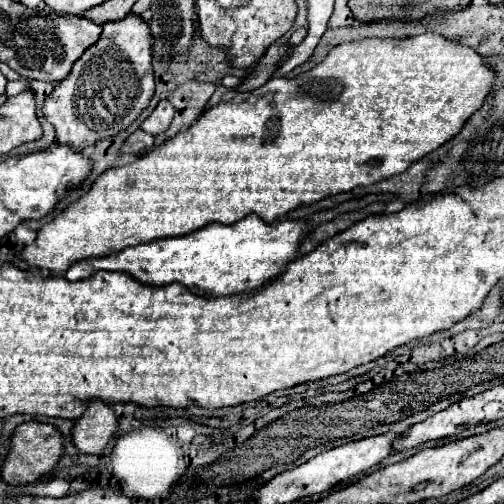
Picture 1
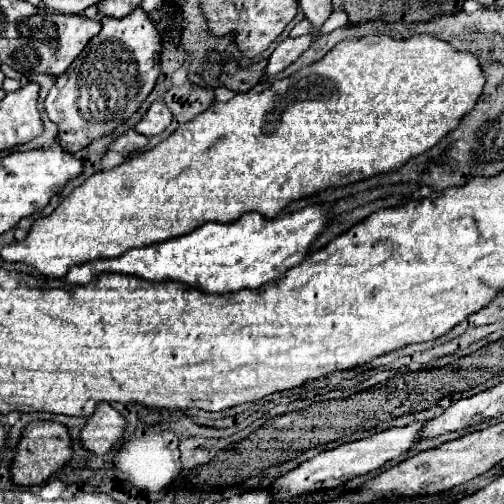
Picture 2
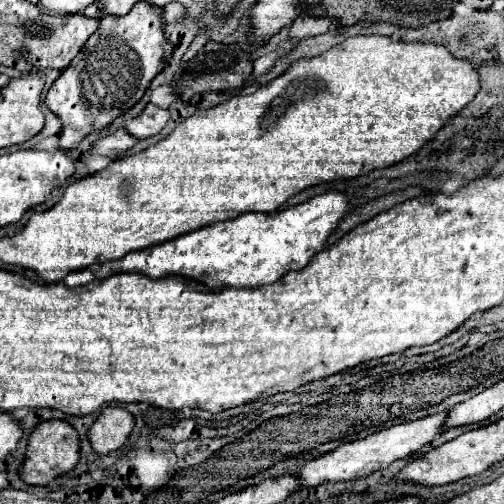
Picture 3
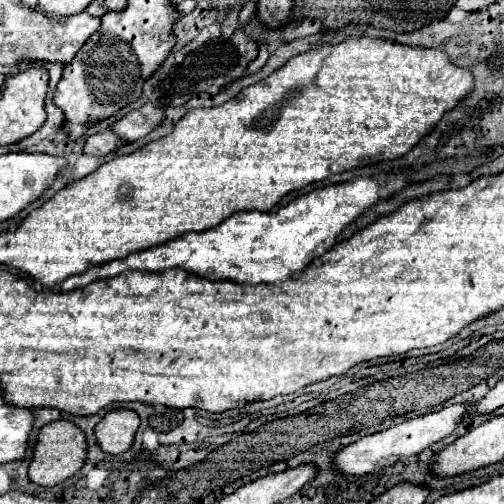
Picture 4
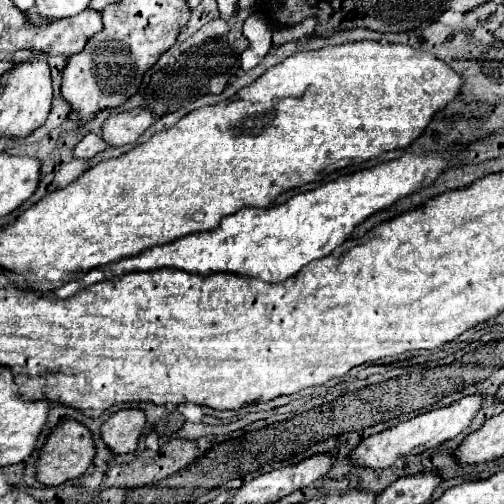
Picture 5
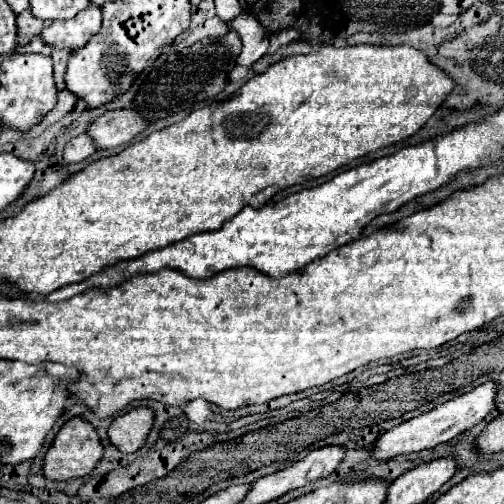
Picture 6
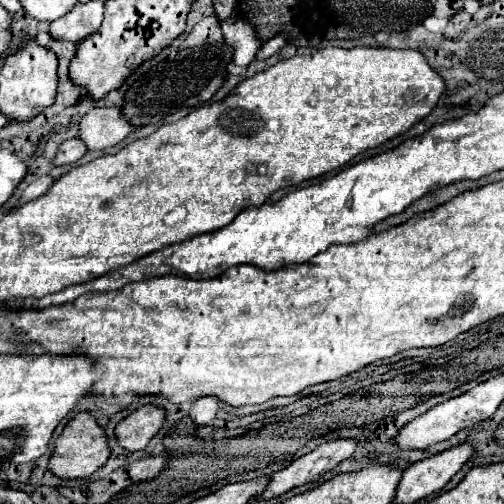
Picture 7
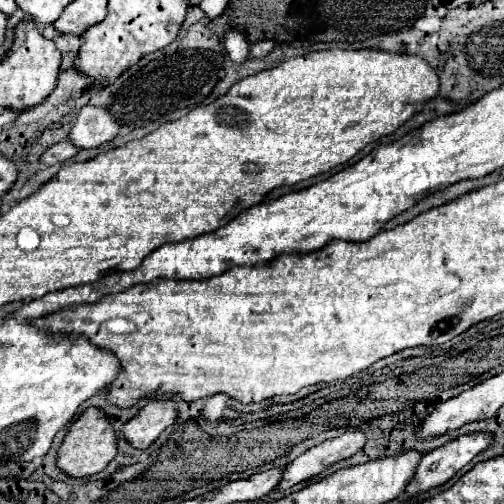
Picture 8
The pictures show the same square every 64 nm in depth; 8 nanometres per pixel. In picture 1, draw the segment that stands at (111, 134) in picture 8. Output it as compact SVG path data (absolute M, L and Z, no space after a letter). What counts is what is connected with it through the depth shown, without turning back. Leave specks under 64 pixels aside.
M160 100L158 106L152 110L152 114L142 122L142 130L156 136L156 134L162 134L168 130L170 122L172 122L172 116L174 116L174 108L168 100Z

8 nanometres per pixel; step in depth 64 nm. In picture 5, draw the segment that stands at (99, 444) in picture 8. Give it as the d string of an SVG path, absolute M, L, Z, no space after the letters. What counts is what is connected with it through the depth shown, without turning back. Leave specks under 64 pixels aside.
M66 420L54 428L54 432L48 436L48 440L40 452L40 458L36 464L38 480L46 486L58 486L68 480L74 480L92 466L94 456L96 456L96 446L94 446L92 432L78 420Z

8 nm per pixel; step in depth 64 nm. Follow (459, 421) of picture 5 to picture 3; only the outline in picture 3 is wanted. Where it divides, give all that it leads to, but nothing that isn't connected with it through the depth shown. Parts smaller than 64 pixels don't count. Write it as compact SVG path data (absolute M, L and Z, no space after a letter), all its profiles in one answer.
M438 412L414 422L404 422L402 426L394 426L394 430L380 430L372 436L366 436L362 440L354 440L354 442L346 442L342 446L338 446L336 450L320 456L318 460L306 464L298 476L300 476L300 488L310 488L310 486L318 486L322 482L340 482L340 480L356 480L356 478L364 478L376 470L384 470L390 464L394 464L396 460L408 458L412 456L412 452L418 452L420 448L424 448L428 442L432 442L436 436L444 434L444 420L448 418L448 412Z

